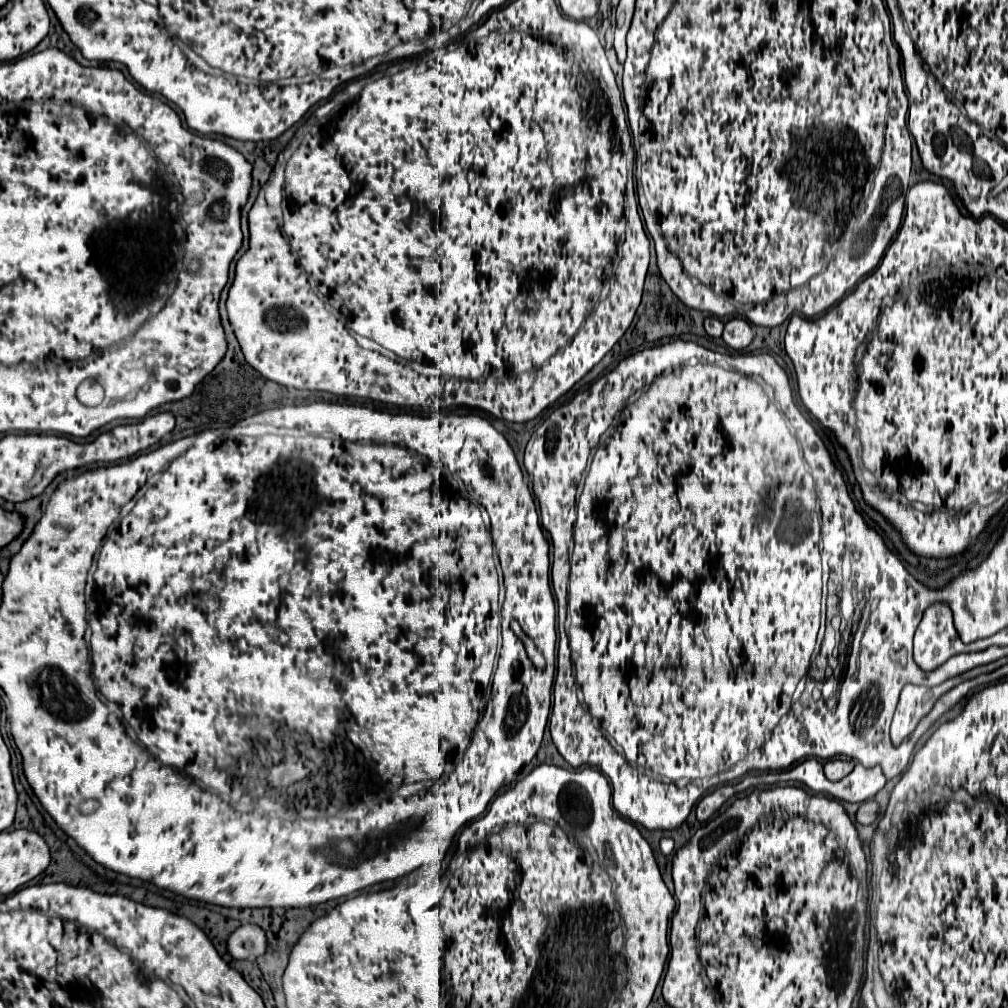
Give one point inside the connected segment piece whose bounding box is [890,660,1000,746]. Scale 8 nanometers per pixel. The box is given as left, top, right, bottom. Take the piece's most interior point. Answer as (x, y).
(915, 702)

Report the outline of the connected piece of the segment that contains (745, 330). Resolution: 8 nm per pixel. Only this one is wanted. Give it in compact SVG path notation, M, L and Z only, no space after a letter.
M732 318L730 322L726 322L722 340L724 340L730 348L742 350L742 348L750 346L752 338L754 338L754 332L752 332L752 326L750 326L748 320L744 320L744 318Z

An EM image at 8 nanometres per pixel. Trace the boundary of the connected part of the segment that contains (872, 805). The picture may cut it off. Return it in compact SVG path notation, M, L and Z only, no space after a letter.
M868 800L868 802L864 802L864 804L860 806L860 810L858 810L858 814L856 814L856 820L858 820L860 824L872 824L872 822L878 818L878 814L880 814L878 802L876 802L876 800Z

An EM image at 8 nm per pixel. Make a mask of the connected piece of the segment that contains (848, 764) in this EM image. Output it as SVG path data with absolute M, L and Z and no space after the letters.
M828 760L824 764L824 772L826 778L830 780L842 780L846 774L850 774L850 770L854 768L854 760Z

